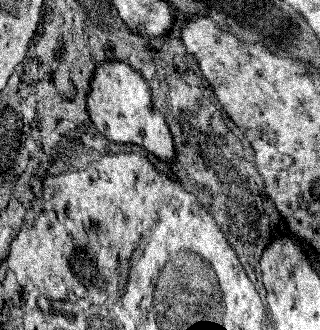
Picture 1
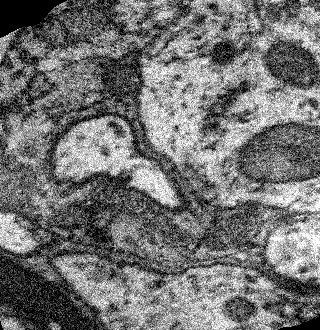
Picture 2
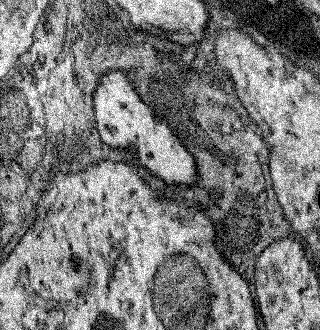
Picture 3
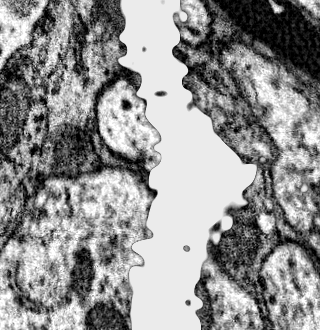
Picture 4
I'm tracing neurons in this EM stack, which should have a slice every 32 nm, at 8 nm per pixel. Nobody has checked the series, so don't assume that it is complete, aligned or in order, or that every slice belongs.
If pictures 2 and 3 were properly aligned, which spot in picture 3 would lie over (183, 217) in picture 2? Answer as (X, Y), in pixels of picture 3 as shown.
(203, 171)

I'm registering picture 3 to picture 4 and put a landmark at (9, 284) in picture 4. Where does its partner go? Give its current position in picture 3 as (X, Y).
(20, 281)

